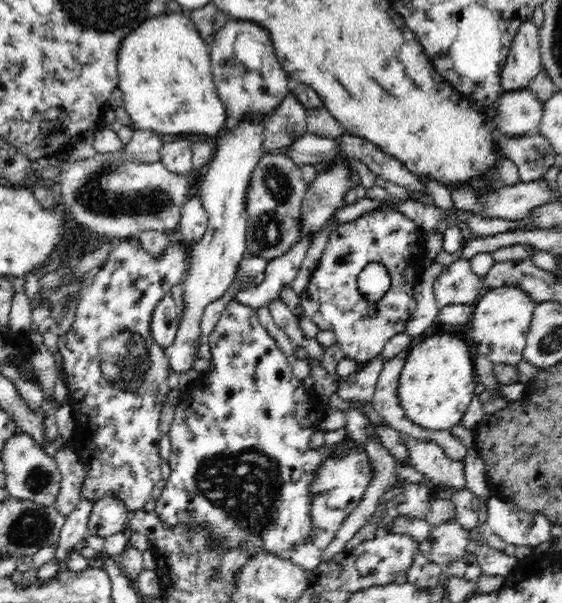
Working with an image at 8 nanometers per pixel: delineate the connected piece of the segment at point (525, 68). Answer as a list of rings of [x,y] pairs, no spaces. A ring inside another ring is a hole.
[[[525,20],[514,35],[507,60],[501,70],[502,93],[529,88],[542,69],[539,30],[531,20]]]

